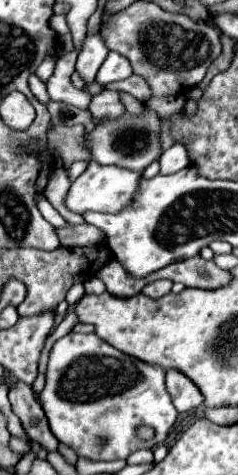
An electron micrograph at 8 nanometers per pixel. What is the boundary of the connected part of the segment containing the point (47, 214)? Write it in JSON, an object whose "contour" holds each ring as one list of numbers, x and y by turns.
{"contour":[[39,195,39,199,37,199,37,207,39,207,39,211,43,213,43,217,45,217,53,227,61,227,61,225,67,223,67,221,55,211,55,207,45,199,45,195]]}

